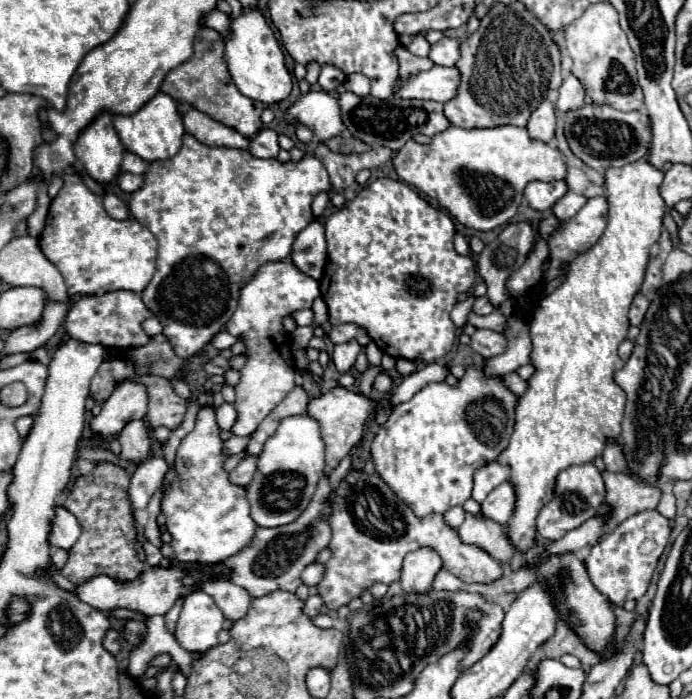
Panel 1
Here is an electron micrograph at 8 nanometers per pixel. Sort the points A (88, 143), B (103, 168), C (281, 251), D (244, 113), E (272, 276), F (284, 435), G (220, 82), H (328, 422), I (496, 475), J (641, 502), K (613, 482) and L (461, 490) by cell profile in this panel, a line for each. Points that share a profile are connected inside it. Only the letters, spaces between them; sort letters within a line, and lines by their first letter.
A B
C
D G
E
F
H
I
J K
L

